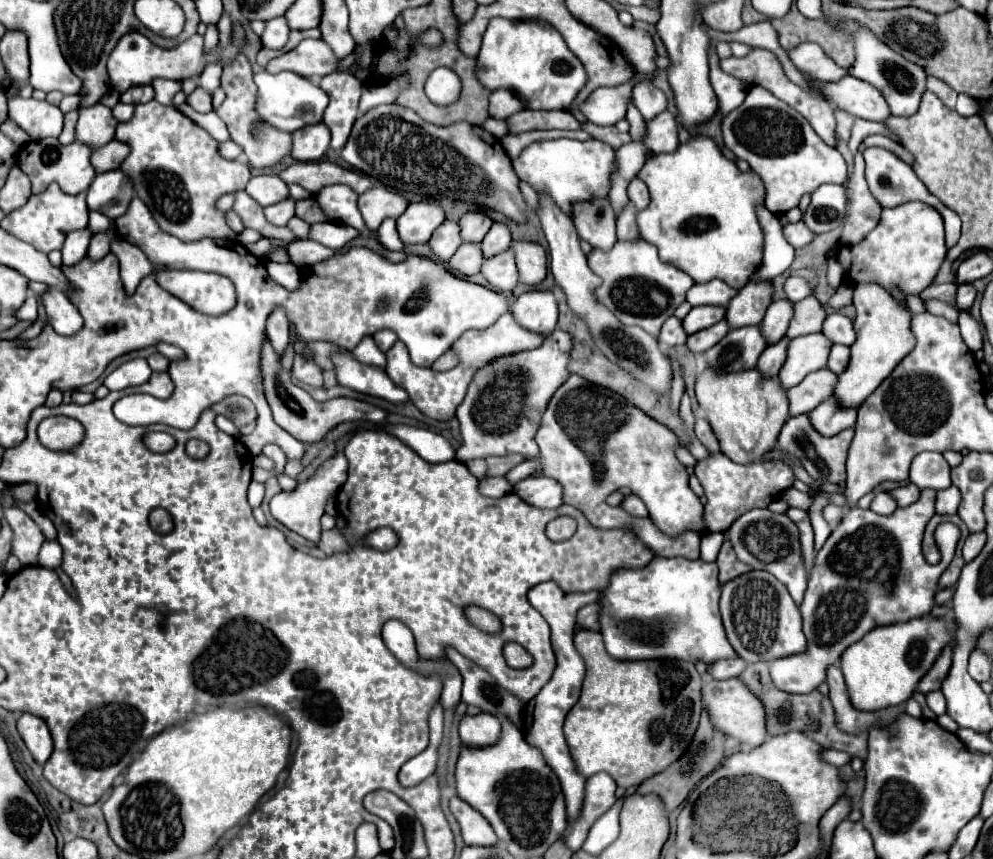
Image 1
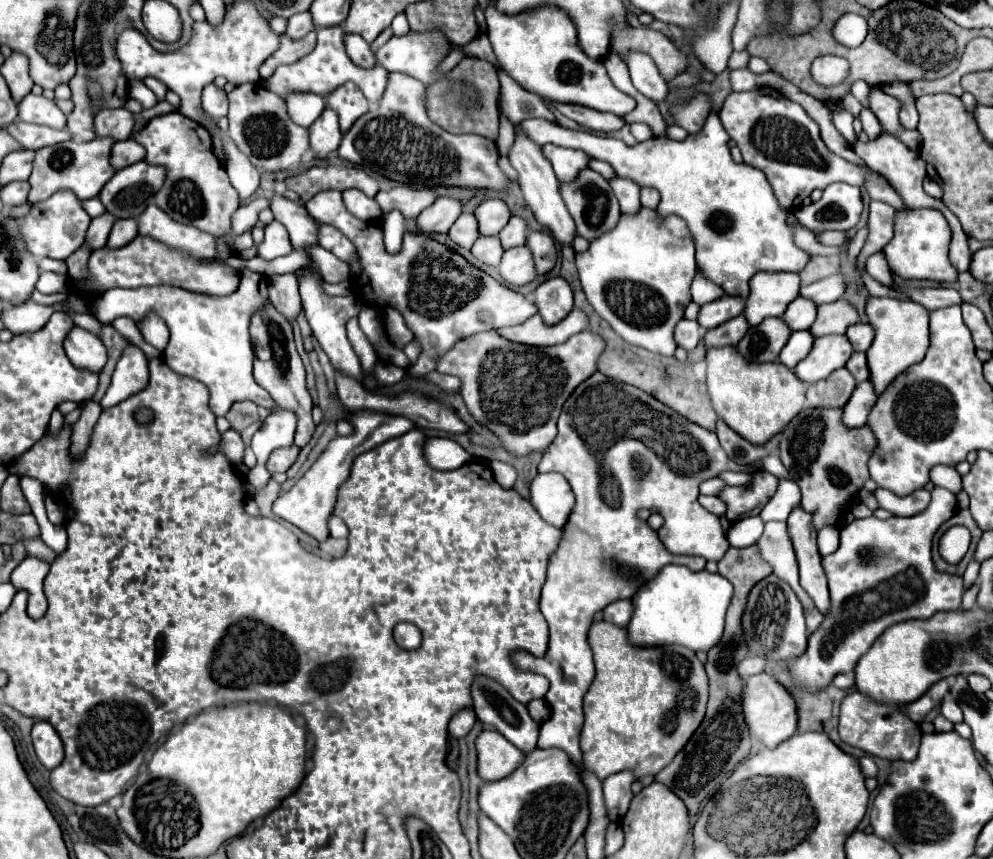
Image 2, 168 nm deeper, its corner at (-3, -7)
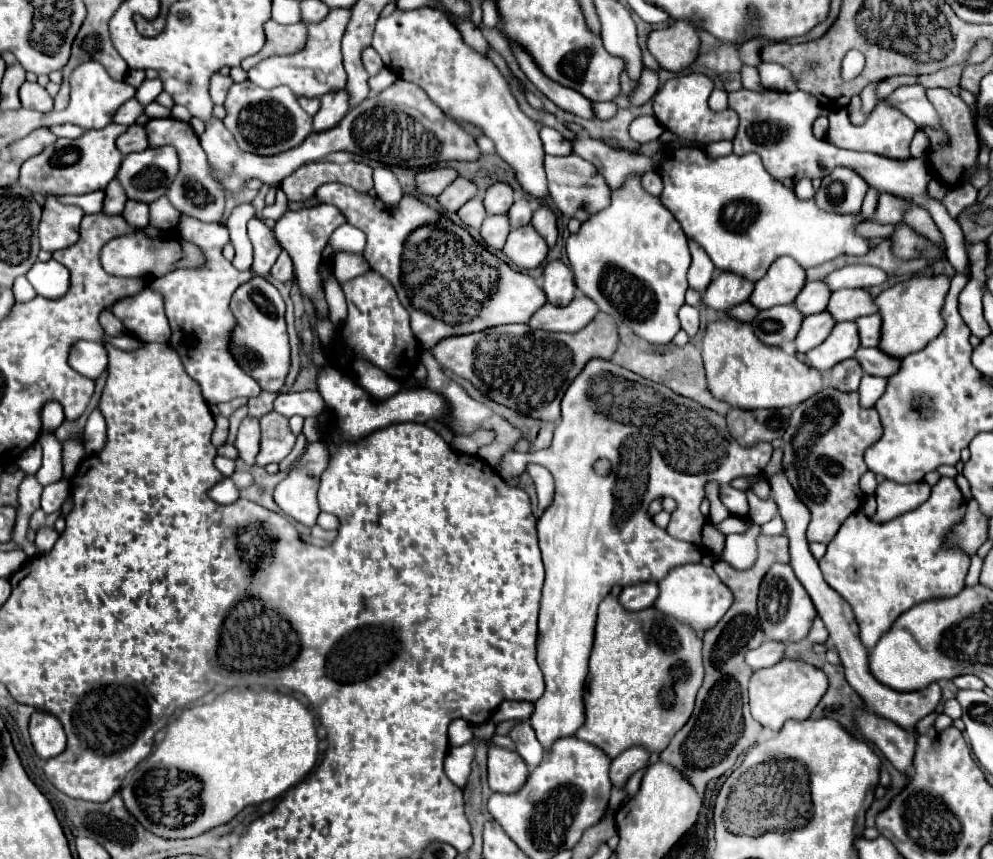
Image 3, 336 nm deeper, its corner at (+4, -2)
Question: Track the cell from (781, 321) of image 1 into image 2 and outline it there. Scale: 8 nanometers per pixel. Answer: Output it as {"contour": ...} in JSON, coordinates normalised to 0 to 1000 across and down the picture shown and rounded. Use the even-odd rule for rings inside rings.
{"contour":[[[810,346],[800,348],[788,367],[788,374],[792,374],[798,385],[816,383],[820,371],[822,371],[822,353],[818,353],[816,348],[810,348]]]}

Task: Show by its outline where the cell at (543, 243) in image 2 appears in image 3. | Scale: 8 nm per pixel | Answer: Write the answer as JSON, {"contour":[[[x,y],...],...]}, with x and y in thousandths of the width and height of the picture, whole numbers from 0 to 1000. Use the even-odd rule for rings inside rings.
{"contour":[[[543,240],[537,249],[537,256],[535,261],[541,265],[541,270],[551,279],[553,289],[559,286],[559,279],[561,279],[561,251],[559,247],[553,242],[553,240]]]}

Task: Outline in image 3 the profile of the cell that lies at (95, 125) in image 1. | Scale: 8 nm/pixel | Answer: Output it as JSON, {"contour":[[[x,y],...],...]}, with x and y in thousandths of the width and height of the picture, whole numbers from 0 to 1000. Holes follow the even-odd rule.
{"contour":[[[134,114],[134,116],[128,116],[120,128],[118,128],[118,133],[114,135],[114,142],[118,142],[118,144],[126,144],[126,147],[132,147],[142,133],[144,133],[144,121],[138,116],[138,114]]]}

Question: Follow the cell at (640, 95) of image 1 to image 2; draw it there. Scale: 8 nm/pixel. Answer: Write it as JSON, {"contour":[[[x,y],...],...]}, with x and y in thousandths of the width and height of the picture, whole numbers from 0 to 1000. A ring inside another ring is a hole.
{"contour":[[[636,59],[630,64],[630,76],[634,80],[634,90],[636,90],[638,101],[647,111],[655,113],[659,120],[665,120],[673,113],[671,94],[665,90],[659,71],[653,64]]]}

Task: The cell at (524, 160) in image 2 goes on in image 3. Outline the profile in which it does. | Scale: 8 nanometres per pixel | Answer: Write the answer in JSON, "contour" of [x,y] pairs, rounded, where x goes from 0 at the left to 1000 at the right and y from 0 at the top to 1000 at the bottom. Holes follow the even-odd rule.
{"contour":[[[428,7],[420,12],[398,12],[382,21],[376,56],[398,88],[424,100],[450,135],[484,149],[484,154],[498,165],[501,179],[519,198],[529,224],[539,231],[551,228],[553,221],[547,198],[549,177],[543,161],[543,144],[525,130],[513,95],[501,77],[488,63],[470,54],[464,37],[444,12]]]}

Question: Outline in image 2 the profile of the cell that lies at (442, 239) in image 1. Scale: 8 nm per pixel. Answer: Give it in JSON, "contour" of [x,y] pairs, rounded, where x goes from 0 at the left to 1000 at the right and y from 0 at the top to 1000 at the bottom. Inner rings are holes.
{"contour":[[[465,248],[459,260],[453,264],[451,269],[451,276],[455,281],[455,285],[465,295],[465,292],[471,292],[477,281],[483,276],[481,271],[481,262],[479,262],[479,253],[475,248]]]}

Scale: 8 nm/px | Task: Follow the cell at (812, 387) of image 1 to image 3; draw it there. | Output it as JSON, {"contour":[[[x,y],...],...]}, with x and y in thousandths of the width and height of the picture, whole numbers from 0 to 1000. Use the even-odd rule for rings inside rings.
{"contour":[[[861,417],[849,419],[843,426],[837,428],[837,449],[849,454],[849,456],[861,456],[865,452],[867,438],[869,438],[869,428]]]}

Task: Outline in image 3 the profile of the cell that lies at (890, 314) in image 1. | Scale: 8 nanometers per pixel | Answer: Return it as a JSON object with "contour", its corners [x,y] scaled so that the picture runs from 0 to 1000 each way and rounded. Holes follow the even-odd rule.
{"contour":[[[954,319],[948,321],[921,321],[911,328],[903,328],[901,333],[889,338],[881,352],[885,356],[885,366],[889,370],[889,389],[885,405],[901,417],[909,417],[932,405],[940,393],[948,389],[952,373],[948,368],[948,359],[952,354],[952,345],[956,340],[958,324]]]}

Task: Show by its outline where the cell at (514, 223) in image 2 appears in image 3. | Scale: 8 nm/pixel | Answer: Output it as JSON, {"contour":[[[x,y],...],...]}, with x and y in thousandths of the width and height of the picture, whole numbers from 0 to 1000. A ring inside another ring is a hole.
{"contour":[[[523,231],[523,233],[517,235],[517,240],[515,240],[515,244],[511,249],[513,249],[515,263],[523,265],[523,263],[529,263],[529,261],[535,258],[537,244],[535,244],[535,237],[533,237],[531,231]]]}

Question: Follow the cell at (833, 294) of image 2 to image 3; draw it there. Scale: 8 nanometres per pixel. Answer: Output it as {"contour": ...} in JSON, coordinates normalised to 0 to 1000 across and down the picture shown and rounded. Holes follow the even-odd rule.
{"contour":[[[861,307],[861,310],[851,310],[847,314],[841,314],[839,319],[835,319],[833,324],[829,324],[831,331],[835,331],[835,335],[847,338],[847,335],[877,335],[883,333],[887,328],[893,326],[893,319],[887,312],[881,310],[869,310],[869,307]]]}

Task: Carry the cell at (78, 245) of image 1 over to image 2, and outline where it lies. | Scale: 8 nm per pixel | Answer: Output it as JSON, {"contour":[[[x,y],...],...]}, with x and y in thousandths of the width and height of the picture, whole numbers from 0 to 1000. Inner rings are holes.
{"contour":[[[105,248],[103,253],[93,255],[93,260],[87,269],[87,278],[85,278],[85,283],[91,285],[91,292],[97,292],[97,290],[107,285],[107,278],[109,278],[109,271],[111,271],[115,257],[117,255],[111,248]]]}

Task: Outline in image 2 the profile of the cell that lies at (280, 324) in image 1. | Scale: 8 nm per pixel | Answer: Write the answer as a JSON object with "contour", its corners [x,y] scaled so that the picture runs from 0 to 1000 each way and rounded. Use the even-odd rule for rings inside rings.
{"contour":[[[294,318],[272,322],[272,350],[278,355],[280,364],[286,364],[290,374],[298,374],[304,362],[302,343],[300,343],[300,325]]]}

